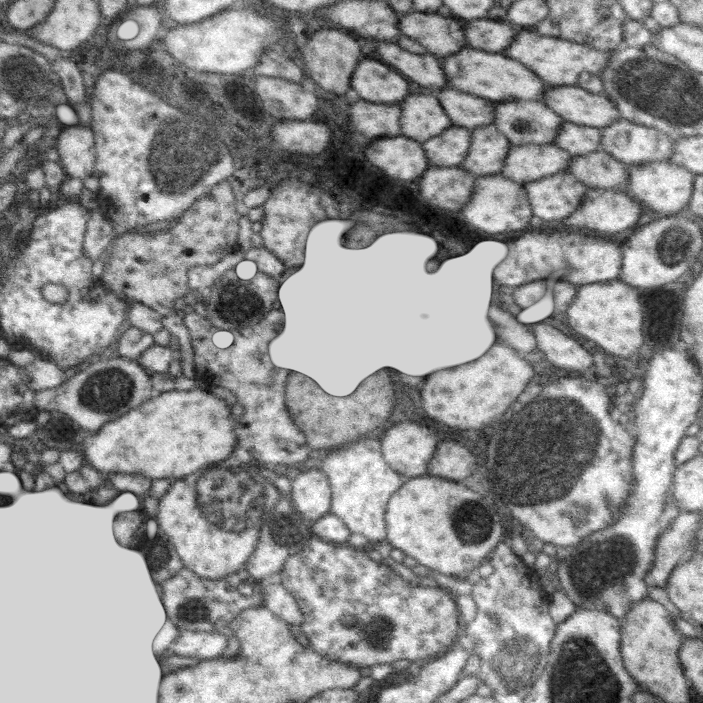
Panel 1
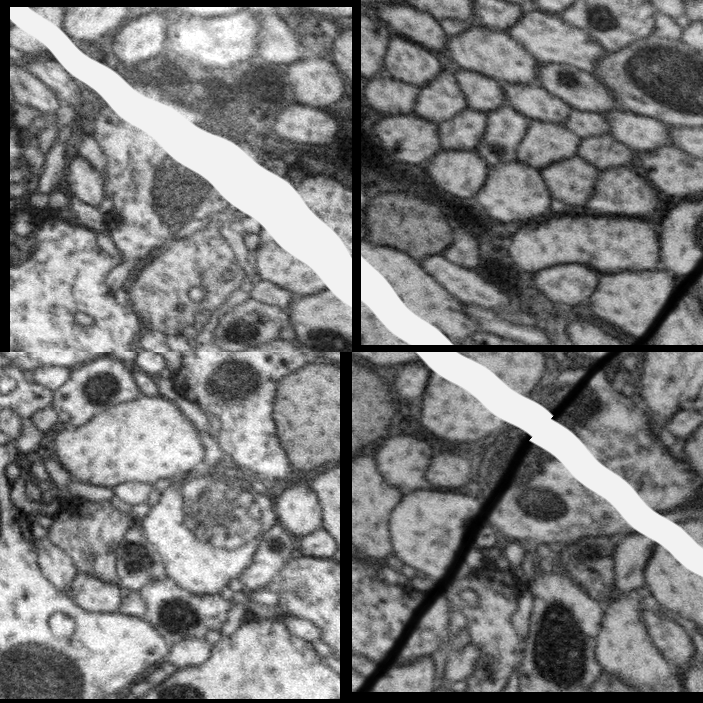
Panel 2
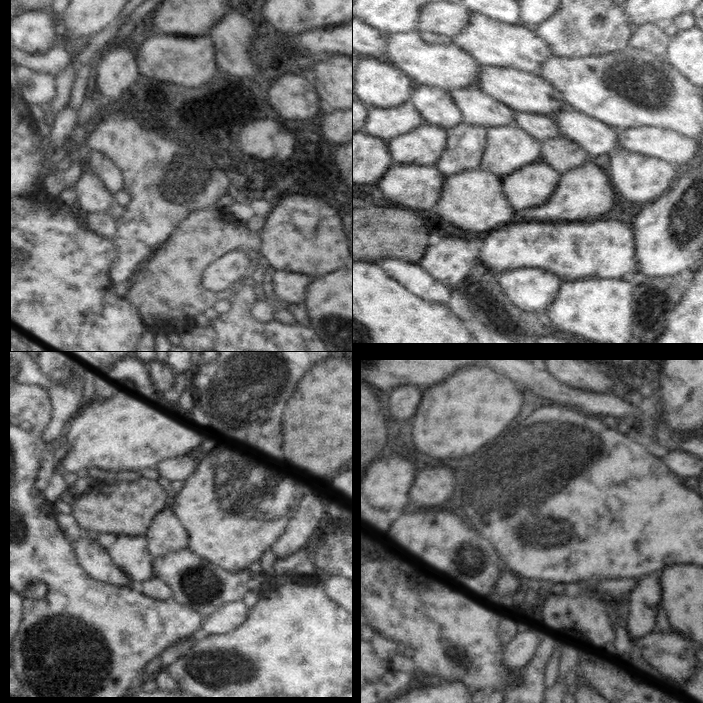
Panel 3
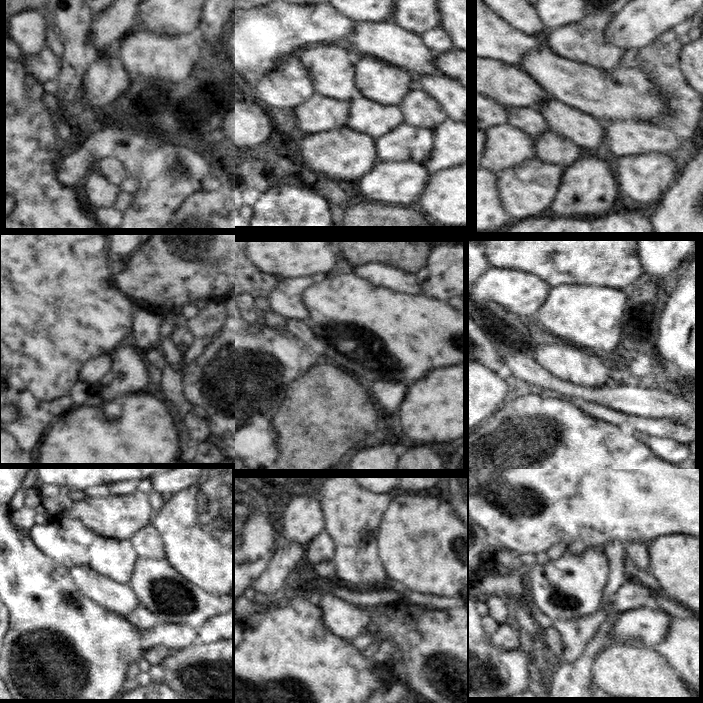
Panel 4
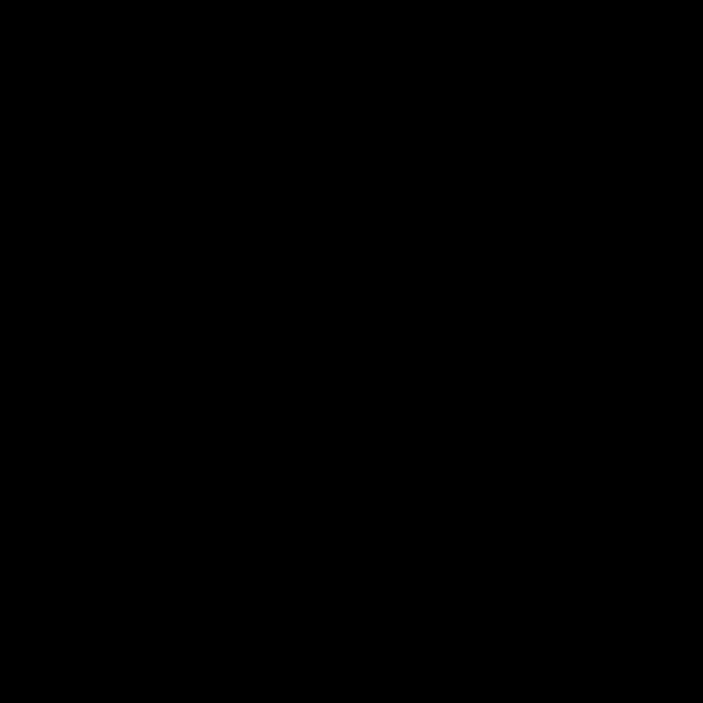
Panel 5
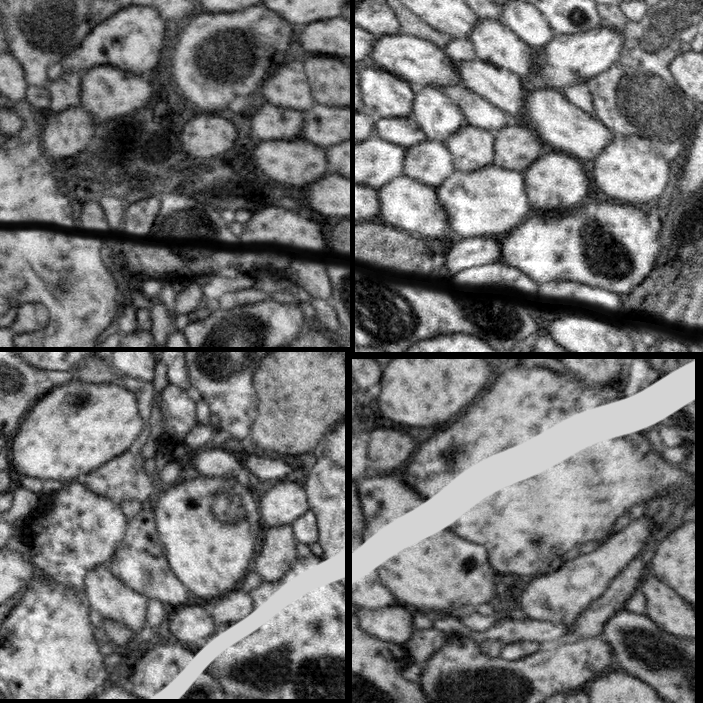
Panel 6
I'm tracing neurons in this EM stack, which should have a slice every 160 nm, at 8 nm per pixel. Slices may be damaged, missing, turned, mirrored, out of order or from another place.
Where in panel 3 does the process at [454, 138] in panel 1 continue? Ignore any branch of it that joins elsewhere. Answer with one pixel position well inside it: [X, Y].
[423, 146]

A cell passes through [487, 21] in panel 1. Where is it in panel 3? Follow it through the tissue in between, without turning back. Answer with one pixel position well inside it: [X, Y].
[449, 19]

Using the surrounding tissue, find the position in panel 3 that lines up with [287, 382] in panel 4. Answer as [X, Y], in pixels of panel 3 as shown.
[295, 383]

